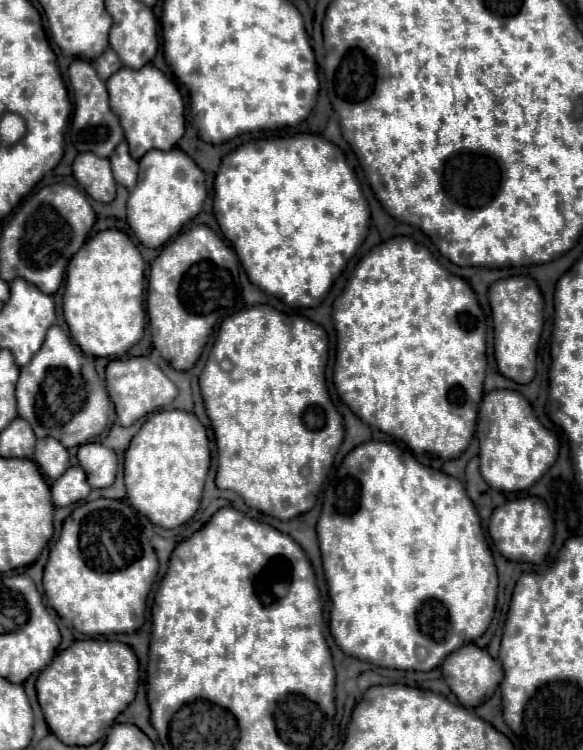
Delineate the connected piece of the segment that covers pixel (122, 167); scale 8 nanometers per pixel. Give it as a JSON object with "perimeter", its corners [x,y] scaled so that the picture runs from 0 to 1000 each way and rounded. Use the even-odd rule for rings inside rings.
{"perimeter":[[[208,189],[197,197],[197,205],[190,205],[187,216],[190,216],[190,227],[197,232],[201,245],[208,245],[208,248],[225,253],[232,248],[232,243],[235,243],[235,213],[228,213],[221,208],[218,189]]]}

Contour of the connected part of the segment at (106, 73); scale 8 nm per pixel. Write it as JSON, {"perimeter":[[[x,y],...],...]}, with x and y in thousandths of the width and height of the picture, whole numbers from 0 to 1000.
{"perimeter":[[[184,64],[170,77],[163,77],[160,88],[163,88],[170,104],[184,107],[194,96],[201,96],[208,91],[208,80],[204,80],[204,75],[190,64]]]}

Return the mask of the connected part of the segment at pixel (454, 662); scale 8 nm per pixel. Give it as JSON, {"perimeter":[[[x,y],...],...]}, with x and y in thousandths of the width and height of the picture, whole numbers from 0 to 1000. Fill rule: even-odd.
{"perimeter":[[[801,859],[791,861],[787,867],[780,867],[780,872],[770,872],[760,880],[756,888],[760,896],[760,907],[767,909],[767,915],[774,917],[774,923],[784,928],[784,933],[791,936],[794,944],[818,944],[822,939],[828,939],[832,933],[842,931],[842,925],[849,923],[849,917],[856,915],[859,904],[863,904],[863,891],[859,883],[842,877],[835,867],[815,861],[815,859]]]}

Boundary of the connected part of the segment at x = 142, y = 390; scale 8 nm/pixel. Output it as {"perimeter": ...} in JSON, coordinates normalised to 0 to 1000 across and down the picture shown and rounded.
{"perimeter":[[[252,475],[190,480],[184,485],[184,493],[180,493],[180,509],[184,509],[187,531],[197,539],[201,563],[208,568],[225,568],[228,563],[252,555],[256,549],[293,539],[297,531],[304,528],[304,515]]]}

